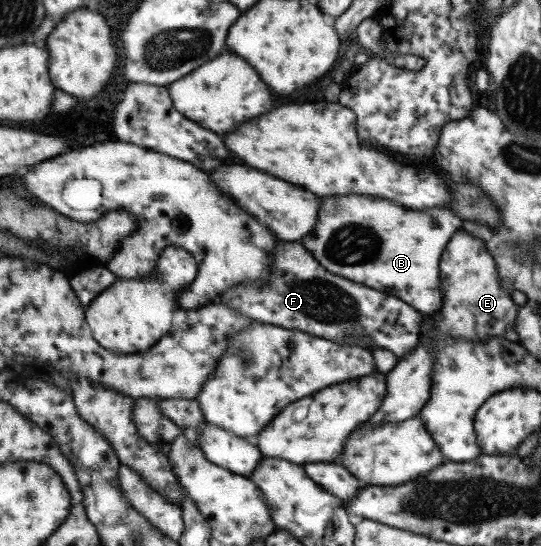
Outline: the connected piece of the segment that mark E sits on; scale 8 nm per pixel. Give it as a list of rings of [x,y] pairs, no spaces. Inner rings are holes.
[[[458,231],[453,237],[441,259],[445,304],[440,311],[430,314],[437,320],[438,334],[474,342],[486,342],[492,336],[502,337],[506,328],[514,327],[518,317],[519,305],[512,299],[512,290],[502,285],[497,262],[489,253],[484,239],[466,231]]]

